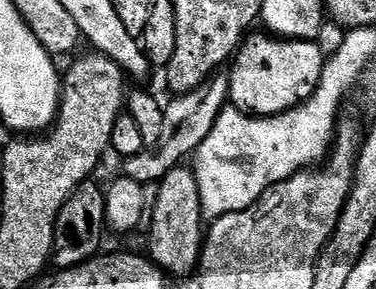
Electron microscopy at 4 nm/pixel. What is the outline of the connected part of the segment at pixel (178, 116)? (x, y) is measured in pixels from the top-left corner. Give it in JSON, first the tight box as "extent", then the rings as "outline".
{"extent":[121,73,230,185],"outline":[[[215,73],[195,91],[187,95],[177,96],[173,101],[172,125],[160,133],[160,141],[139,155],[122,159],[121,174],[127,179],[143,185],[157,185],[172,168],[185,164],[197,152],[198,146],[212,133],[212,125],[216,125],[216,117],[220,117],[222,108],[227,106],[230,98],[230,76],[226,73]]]}

